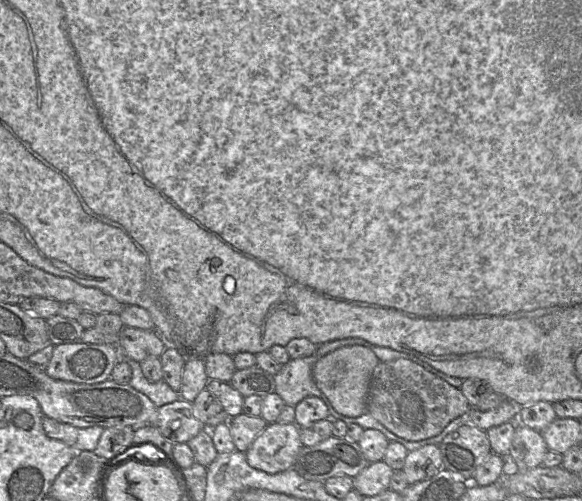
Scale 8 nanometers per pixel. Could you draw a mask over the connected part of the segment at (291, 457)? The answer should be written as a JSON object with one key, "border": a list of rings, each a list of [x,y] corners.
{"border":[[[271,423],[245,452],[248,464],[268,474],[291,469],[303,444],[296,424]]]}

